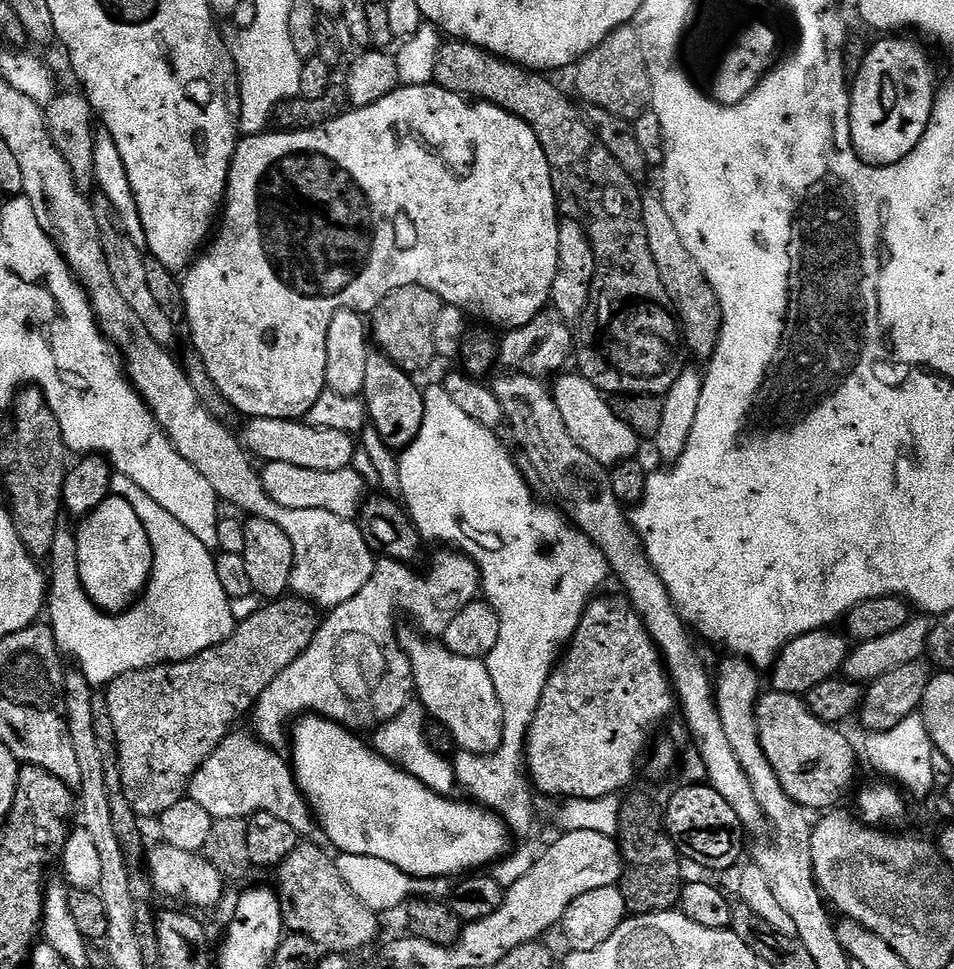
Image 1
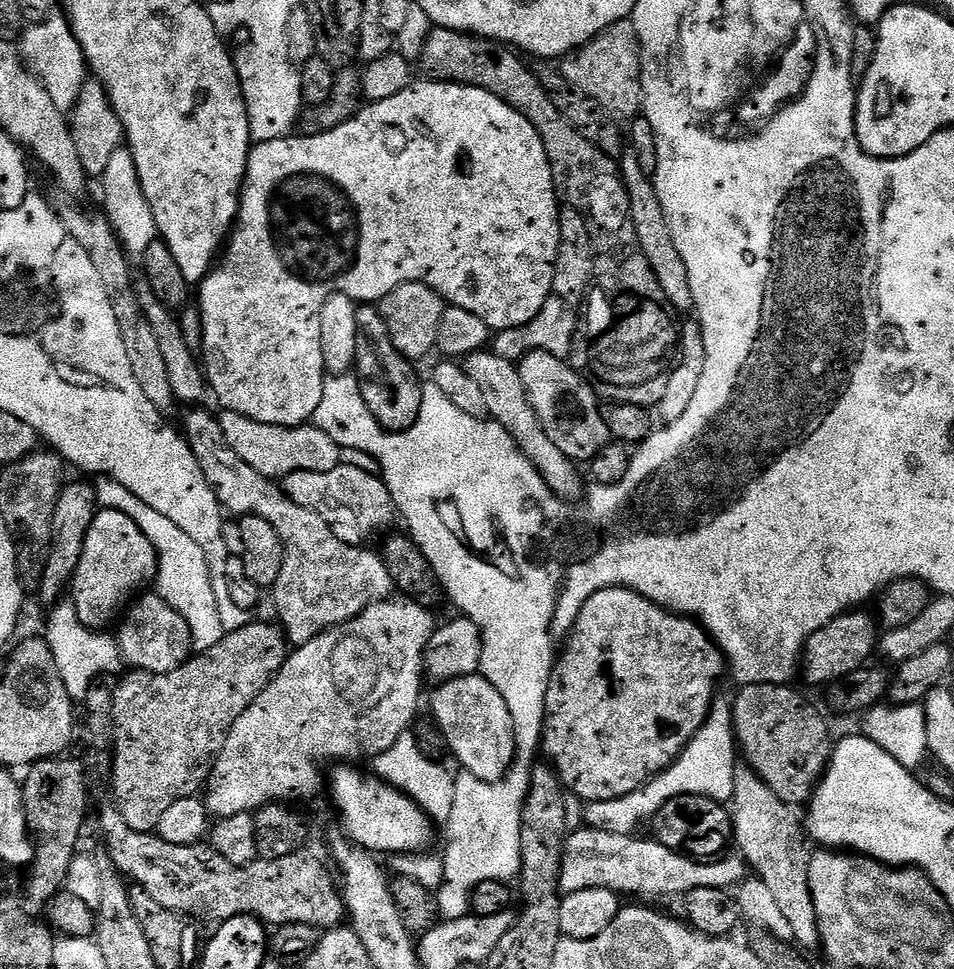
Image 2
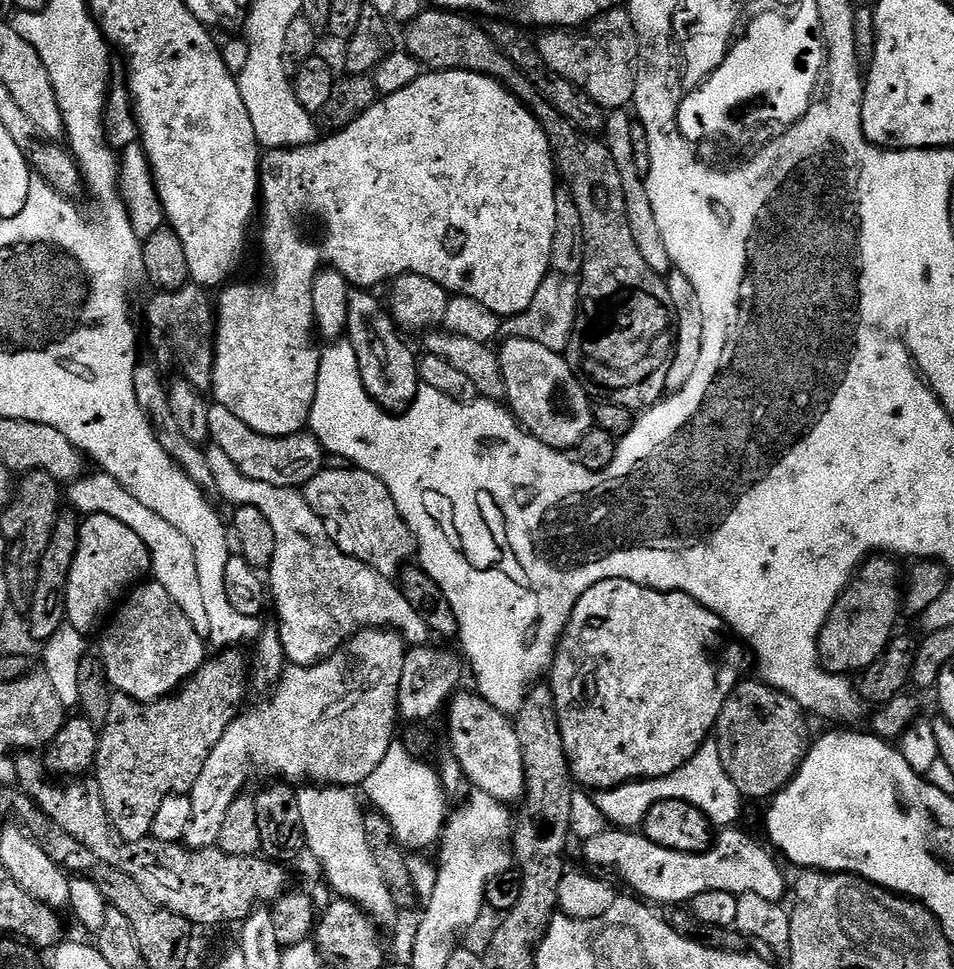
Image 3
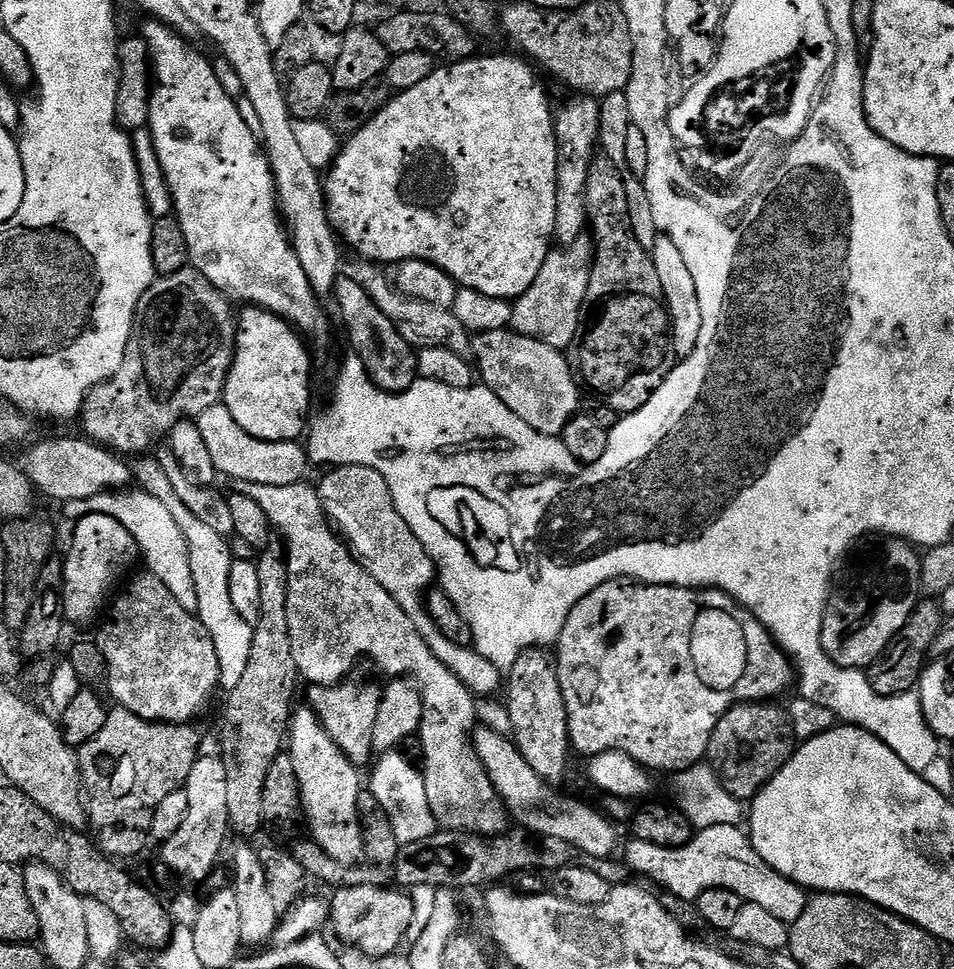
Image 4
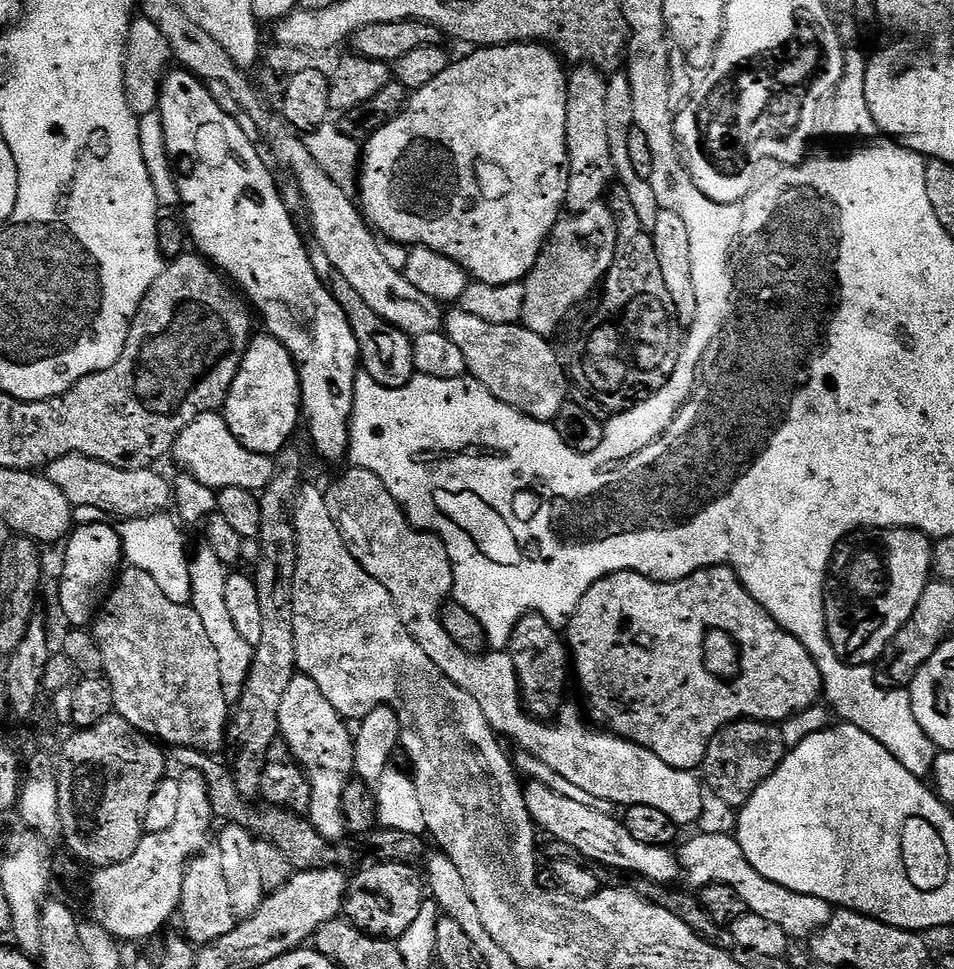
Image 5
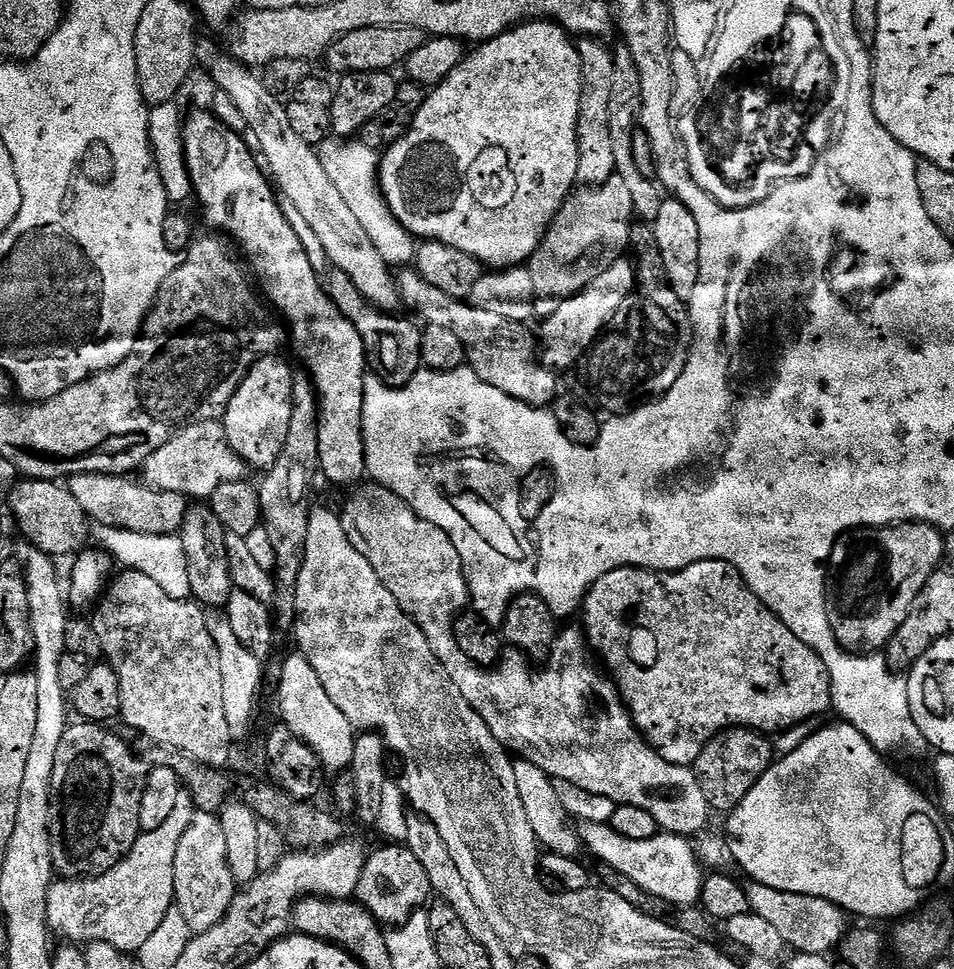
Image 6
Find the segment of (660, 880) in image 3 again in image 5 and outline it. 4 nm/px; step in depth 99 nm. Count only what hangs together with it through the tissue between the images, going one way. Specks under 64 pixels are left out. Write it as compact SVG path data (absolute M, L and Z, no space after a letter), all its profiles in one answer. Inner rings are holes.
M696 834L693 840L682 844L678 848L678 859L686 880L688 876L689 882L696 884L697 889L705 888L708 884L729 884L734 890L738 890L738 896L742 898L742 902L746 902L749 912L782 926L789 941L811 941L830 922L833 905L810 894L786 890L786 886L778 886L778 882L770 882L770 878L762 878L762 874L758 874L758 870L754 870L754 866L746 862L746 854L742 854L742 846L736 841L735 835Z

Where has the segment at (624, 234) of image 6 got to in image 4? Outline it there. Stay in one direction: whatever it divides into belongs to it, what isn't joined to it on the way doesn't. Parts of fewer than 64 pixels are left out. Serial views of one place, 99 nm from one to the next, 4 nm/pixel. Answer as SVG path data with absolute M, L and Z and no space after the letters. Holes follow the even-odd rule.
M588 234L580 236L578 242L553 247L546 262L542 262L542 270L538 272L534 286L530 286L530 290L526 290L526 294L512 304L511 331L538 342L546 342L546 346L551 348L571 349L576 343L580 318L584 315L584 299L590 286L593 255L594 241Z

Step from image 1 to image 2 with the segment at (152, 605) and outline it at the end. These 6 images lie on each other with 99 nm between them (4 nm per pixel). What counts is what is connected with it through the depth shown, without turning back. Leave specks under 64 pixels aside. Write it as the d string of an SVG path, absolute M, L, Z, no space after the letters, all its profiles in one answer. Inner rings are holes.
M100 478L95 481L95 486L97 505L101 509L118 510L122 514L134 518L138 530L142 530L142 534L146 534L146 538L154 546L158 565L154 581L155 591L167 604L174 606L174 610L178 610L178 614L182 614L182 618L186 618L195 651L205 652L210 650L210 646L218 646L218 642L222 642L225 634L222 626L222 614L218 614L218 598L214 598L214 586L210 566L206 562L206 554L202 554L198 542L194 542L194 538L190 538L190 534L186 534L181 528L174 526L174 522L170 522L170 518L166 518L165 515L158 514L158 510L146 506L146 502L142 502L142 498L130 494L130 490L126 490L126 486L122 486L122 482ZM62 598L51 605L48 616L48 633L46 639L50 650L54 650L54 662L58 662L58 674L62 674L62 682L73 702L82 702L86 694L107 672L119 673L122 668L120 645L103 631L87 628L78 618L76 608L71 599Z

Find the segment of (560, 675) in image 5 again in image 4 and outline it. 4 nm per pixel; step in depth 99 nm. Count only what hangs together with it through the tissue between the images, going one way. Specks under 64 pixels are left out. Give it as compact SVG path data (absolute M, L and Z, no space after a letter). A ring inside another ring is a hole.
M547 647L527 648L514 662L514 666L506 674L506 692L508 698L506 705L509 710L513 734L510 737L517 750L526 758L530 770L538 774L546 784L560 786L564 775L568 772L568 752L572 743L568 737L568 715L566 714L566 702L562 698L562 682L558 682L558 670L556 669L556 657Z

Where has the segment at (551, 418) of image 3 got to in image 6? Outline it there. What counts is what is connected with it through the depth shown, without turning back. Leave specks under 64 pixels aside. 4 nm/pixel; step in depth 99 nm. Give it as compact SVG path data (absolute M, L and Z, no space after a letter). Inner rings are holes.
M419 271L401 272L404 273L399 273L398 283L403 303L412 308L420 308L428 324L446 326L446 330L454 330L454 334L462 338L462 346L468 355L467 367L475 370L482 382L510 394L510 398L518 398L527 404L548 406L555 401L558 395L557 373L544 363L538 351L537 337L536 340L532 337L527 323L502 318L502 314L482 310L467 299L455 300L450 294L424 279Z

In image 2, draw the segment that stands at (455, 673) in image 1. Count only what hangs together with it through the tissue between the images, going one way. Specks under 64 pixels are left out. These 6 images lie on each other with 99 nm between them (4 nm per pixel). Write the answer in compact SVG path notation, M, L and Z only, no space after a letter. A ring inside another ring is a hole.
M482 675L454 676L451 680L445 680L435 685L432 692L432 716L444 735L450 751L456 755L459 767L465 772L474 774L476 778L482 778L486 782L501 780L508 769L512 767L512 761L516 758L516 735L514 734L514 722L510 718L510 706L506 706L506 698L494 690L494 686Z

